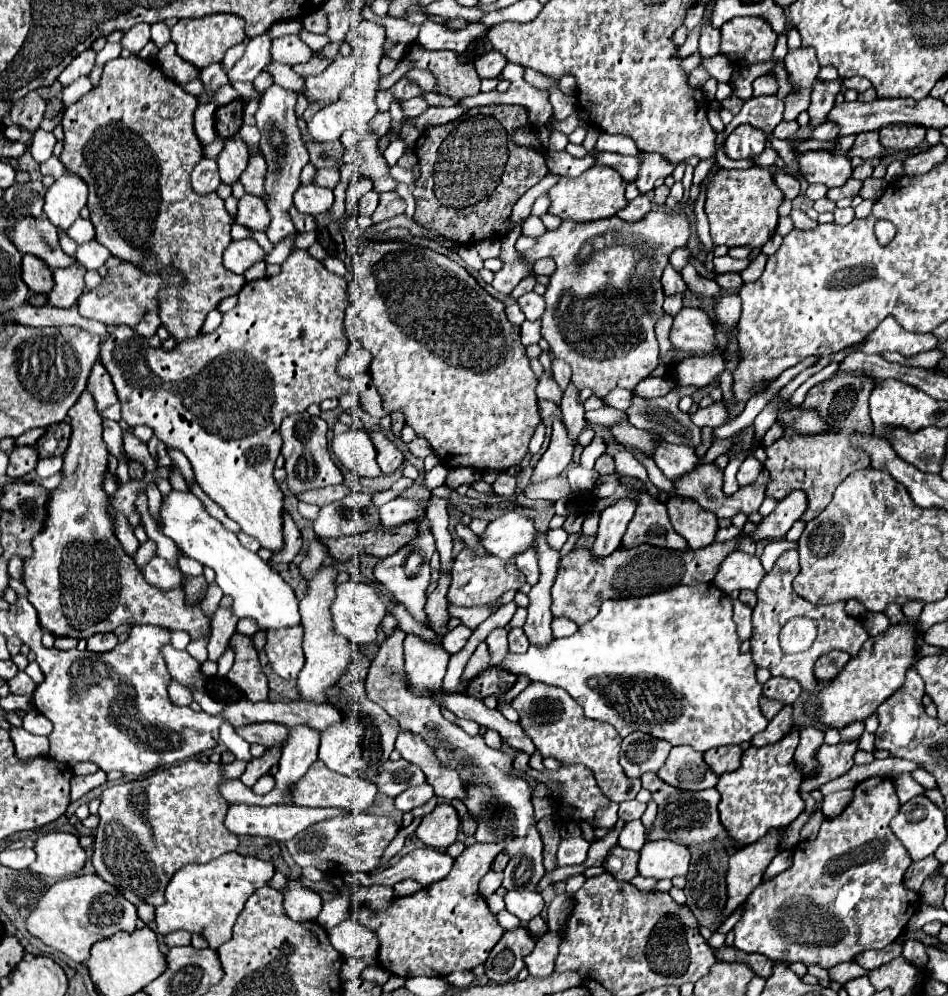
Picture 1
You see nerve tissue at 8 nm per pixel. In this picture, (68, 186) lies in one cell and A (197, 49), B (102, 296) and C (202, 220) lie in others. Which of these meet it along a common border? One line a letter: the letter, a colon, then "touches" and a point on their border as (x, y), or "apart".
A: apart
B: apart
C: touches (84, 181)

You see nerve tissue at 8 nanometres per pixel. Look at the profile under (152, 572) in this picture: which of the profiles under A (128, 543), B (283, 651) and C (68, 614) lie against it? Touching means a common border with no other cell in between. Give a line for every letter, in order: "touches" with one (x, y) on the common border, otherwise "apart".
A: apart
B: apart
C: touches (157, 588)

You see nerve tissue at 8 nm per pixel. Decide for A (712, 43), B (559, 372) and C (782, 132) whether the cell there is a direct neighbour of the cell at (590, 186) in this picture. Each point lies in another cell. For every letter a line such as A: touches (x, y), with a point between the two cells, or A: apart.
A: apart
B: apart
C: apart

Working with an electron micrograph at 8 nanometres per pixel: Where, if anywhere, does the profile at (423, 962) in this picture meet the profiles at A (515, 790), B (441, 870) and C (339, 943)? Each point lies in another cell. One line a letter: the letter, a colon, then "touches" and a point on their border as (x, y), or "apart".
A: touches (492, 842)
B: touches (443, 877)
C: touches (369, 929)

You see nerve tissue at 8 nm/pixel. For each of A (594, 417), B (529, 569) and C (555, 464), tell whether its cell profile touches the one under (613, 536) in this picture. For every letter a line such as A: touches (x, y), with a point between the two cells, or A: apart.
A: apart
B: apart
C: apart

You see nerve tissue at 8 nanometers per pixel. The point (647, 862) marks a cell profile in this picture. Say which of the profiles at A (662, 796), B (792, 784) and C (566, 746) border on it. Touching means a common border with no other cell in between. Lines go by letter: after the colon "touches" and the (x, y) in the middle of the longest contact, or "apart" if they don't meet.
A: touches (671, 840)
B: apart
C: apart

